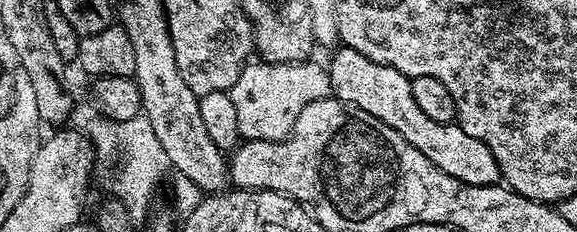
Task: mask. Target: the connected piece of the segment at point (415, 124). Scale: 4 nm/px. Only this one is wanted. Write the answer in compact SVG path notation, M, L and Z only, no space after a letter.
M341 45L336 52L326 69L330 76L332 94L341 102L362 108L362 112L370 112L370 116L382 120L382 124L390 124L390 128L414 144L414 148L418 148L426 160L466 184L494 186L501 181L498 160L494 160L494 152L490 152L482 140L474 140L474 136L468 135L459 124L430 120L430 116L425 116L418 109L414 92L410 92L411 78L392 66L378 64L362 56L362 52L354 52L354 48L349 46Z

